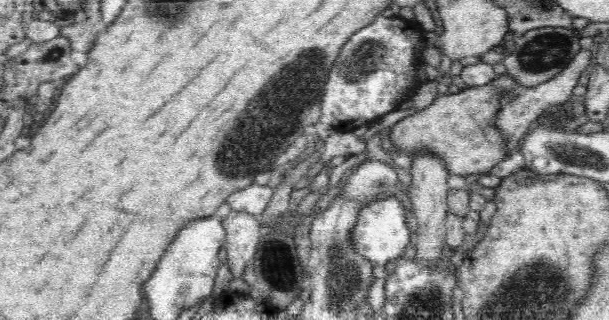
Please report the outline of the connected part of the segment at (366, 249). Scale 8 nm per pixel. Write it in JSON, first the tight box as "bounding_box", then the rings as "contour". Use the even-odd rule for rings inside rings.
{"bounding_box":[350,195,411,265],"contour":[[[389,195],[361,210],[355,229],[350,231],[352,245],[360,257],[372,265],[386,265],[391,260],[403,256],[411,241],[410,229],[406,223],[405,205],[404,197]]]}

